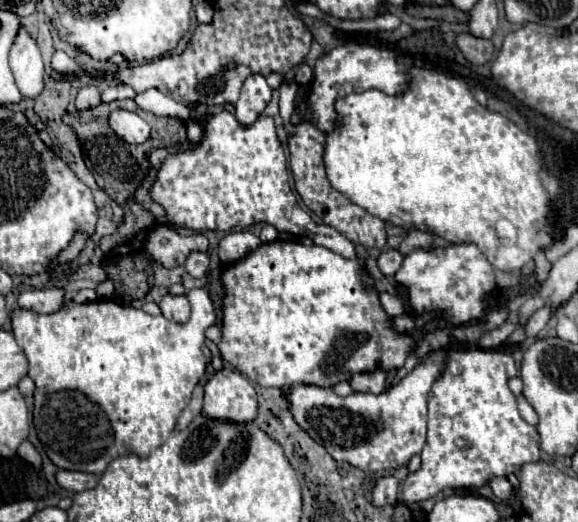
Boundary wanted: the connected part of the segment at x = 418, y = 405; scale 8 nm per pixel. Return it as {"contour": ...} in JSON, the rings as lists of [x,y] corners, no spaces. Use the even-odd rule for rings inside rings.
{"contour":[[[436,349],[424,355],[400,383],[378,395],[350,393],[340,397],[332,389],[296,385],[288,393],[294,419],[316,443],[324,445],[336,461],[346,461],[362,471],[390,471],[404,467],[424,447],[428,393],[446,369],[446,361],[448,351]]]}

